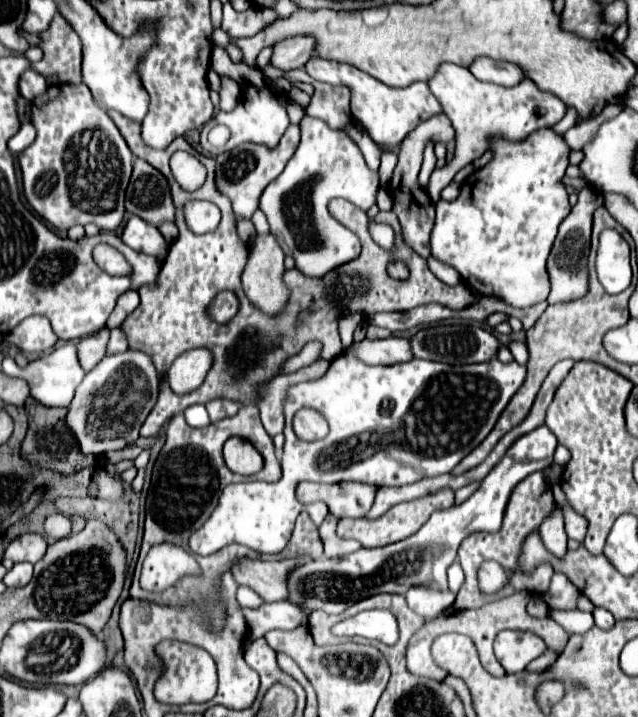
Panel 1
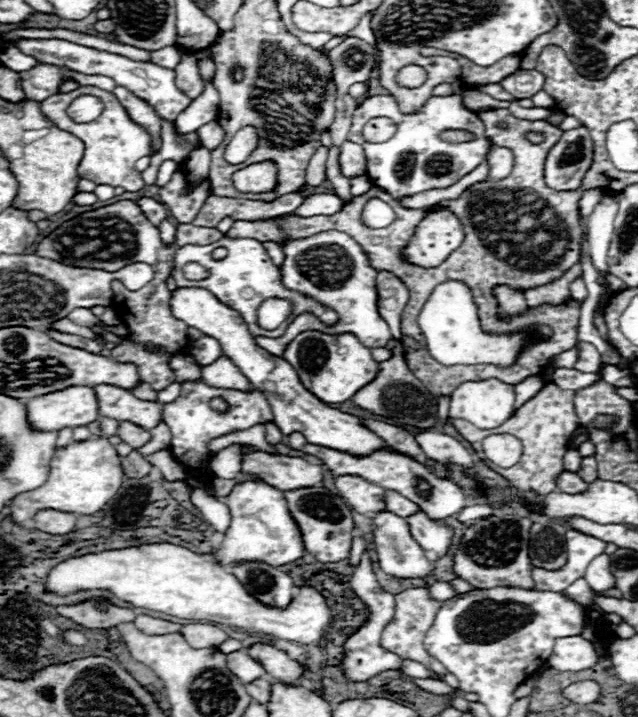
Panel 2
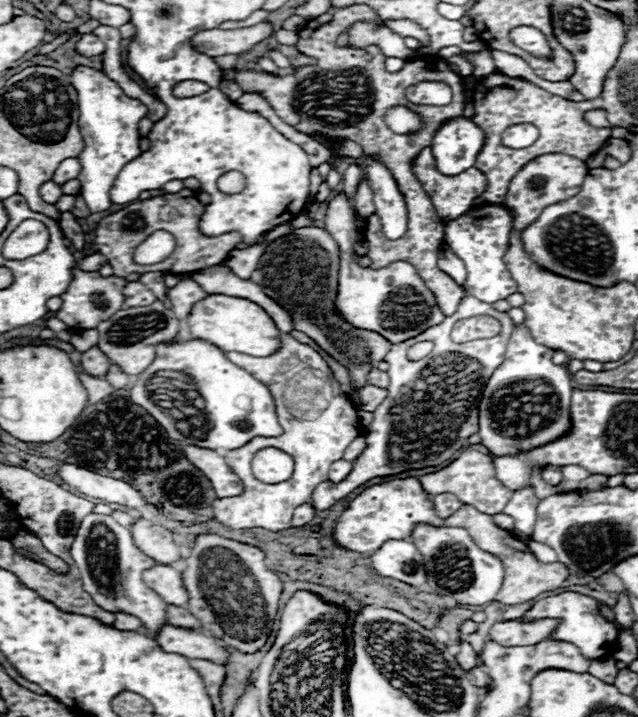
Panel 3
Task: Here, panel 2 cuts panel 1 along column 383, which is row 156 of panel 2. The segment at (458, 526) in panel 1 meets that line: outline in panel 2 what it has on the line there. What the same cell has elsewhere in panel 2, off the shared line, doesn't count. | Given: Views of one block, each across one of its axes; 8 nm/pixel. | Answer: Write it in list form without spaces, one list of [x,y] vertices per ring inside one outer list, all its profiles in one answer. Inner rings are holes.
[[[586,126],[566,130],[548,152],[544,178],[552,190],[576,190],[586,176],[594,154],[594,142]]]

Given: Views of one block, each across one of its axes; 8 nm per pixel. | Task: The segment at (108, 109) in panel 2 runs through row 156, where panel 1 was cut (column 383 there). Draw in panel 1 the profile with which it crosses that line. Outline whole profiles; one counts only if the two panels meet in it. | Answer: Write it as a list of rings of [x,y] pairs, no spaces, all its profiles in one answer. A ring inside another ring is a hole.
[[[312,58],[306,64],[306,72],[320,82],[328,82],[334,86],[342,84],[342,86],[350,88],[352,116],[356,122],[360,122],[360,126],[370,134],[370,138],[374,142],[392,142],[392,144],[402,142],[404,136],[420,124],[420,118],[428,120],[430,116],[442,112],[438,100],[432,96],[426,82],[414,82],[406,88],[392,88],[376,78],[370,78],[368,74],[364,74],[362,70],[358,70],[350,64],[334,62],[334,60],[330,62],[324,58]]]

